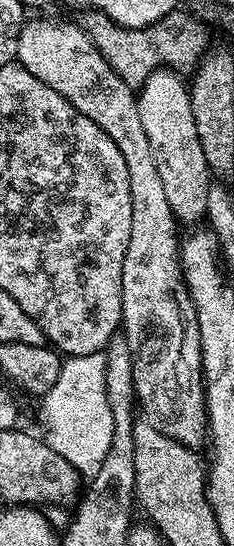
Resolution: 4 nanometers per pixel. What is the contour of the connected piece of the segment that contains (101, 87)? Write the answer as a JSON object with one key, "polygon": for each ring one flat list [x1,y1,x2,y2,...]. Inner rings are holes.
{"polygon":[[28,18,23,24,17,41,17,62,25,69,29,69,29,73,33,73,33,77,37,77,37,81,45,81,45,85,49,85,49,89,57,89,57,93,61,93,61,97,69,100,78,111,85,113,85,117,89,117,89,121,93,121,101,129,105,129,105,133,109,133,109,137,113,137,113,145,117,145,117,149,121,149,121,157,125,157,125,166,129,168,129,189,133,197,133,229,129,232,129,249,125,249,125,265,121,269,121,313,123,314,121,338,127,342,127,348,133,361,135,397,138,406,141,408,141,415,143,411,142,418,149,425,153,425,153,429,161,429,161,433,165,433,165,437,173,437,186,447,198,448,198,443,202,439,204,442,208,438,207,402,203,396,203,358,201,357,199,326,195,320,195,306,191,304,191,295,187,291,187,284,183,282,183,269,179,266,181,241,179,237,175,237,177,220,175,214,169,209,169,200,165,198,165,189,161,182,161,176,157,174,157,161,153,161,153,149,149,149,149,137,145,137,145,129,141,129,139,101,136,92,129,85,125,85,125,81,121,81,121,77,117,77,117,73,109,65,109,61,105,61,105,57,101,57,97,45,83,32,82,26,76,24,74,27,71,23,58,23,55,19]]}

